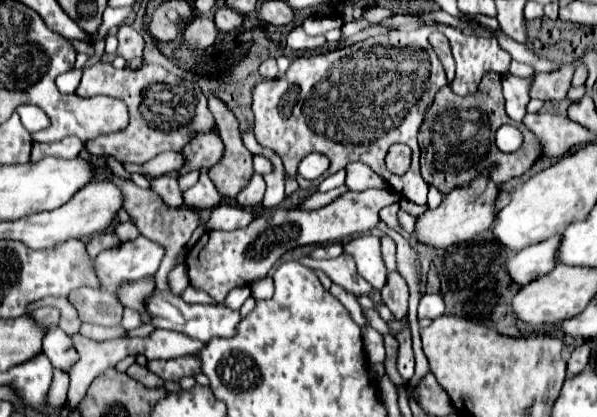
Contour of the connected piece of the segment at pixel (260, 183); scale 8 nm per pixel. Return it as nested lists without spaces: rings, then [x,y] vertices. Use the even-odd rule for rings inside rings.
[[[253,174],[251,180],[249,180],[249,184],[235,196],[235,200],[237,200],[241,206],[251,208],[251,206],[261,204],[263,196],[265,196],[265,180],[263,180],[261,174]]]

